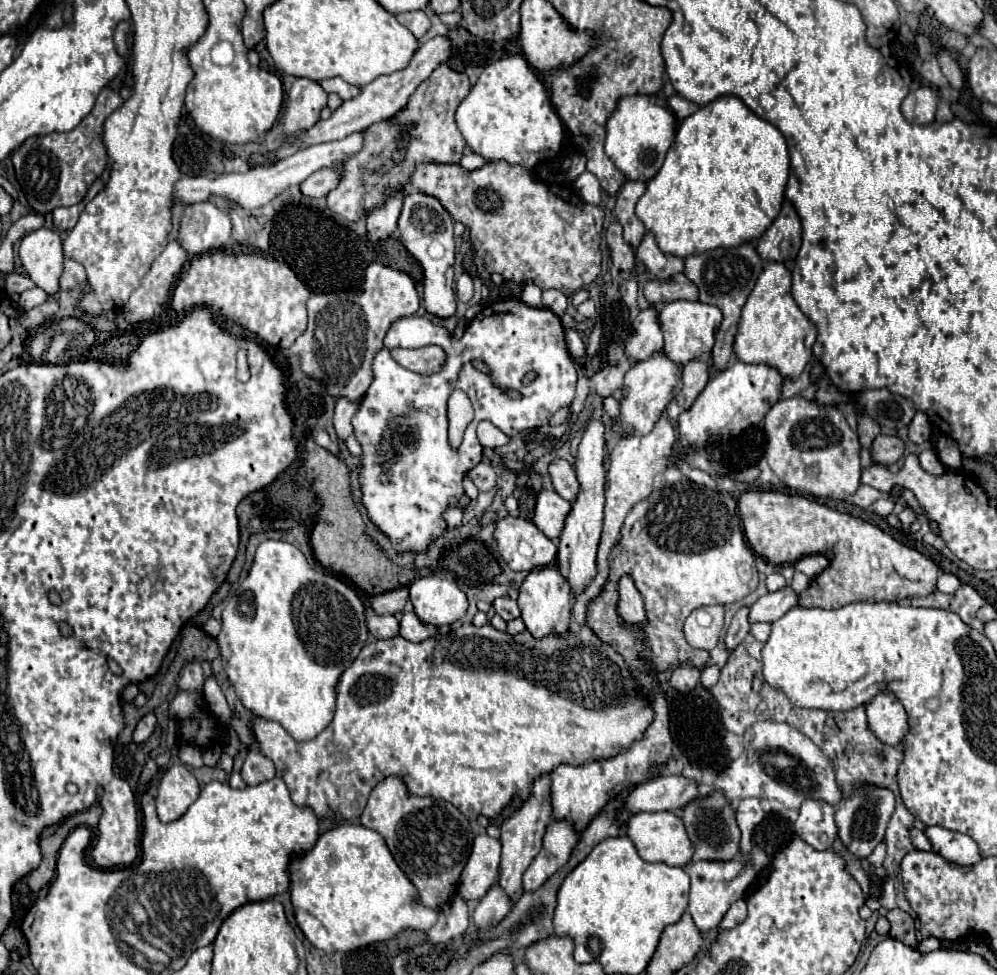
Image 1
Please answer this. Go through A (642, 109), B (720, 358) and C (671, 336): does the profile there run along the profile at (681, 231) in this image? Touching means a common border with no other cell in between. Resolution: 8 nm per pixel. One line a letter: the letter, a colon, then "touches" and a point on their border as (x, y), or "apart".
A: touches (665, 155)
B: touches (718, 248)
C: apart

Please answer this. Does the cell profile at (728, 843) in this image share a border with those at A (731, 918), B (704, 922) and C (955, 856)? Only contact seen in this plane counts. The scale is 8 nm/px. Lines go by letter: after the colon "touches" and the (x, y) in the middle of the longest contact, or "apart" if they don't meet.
A: apart
B: touches (715, 860)
C: apart

